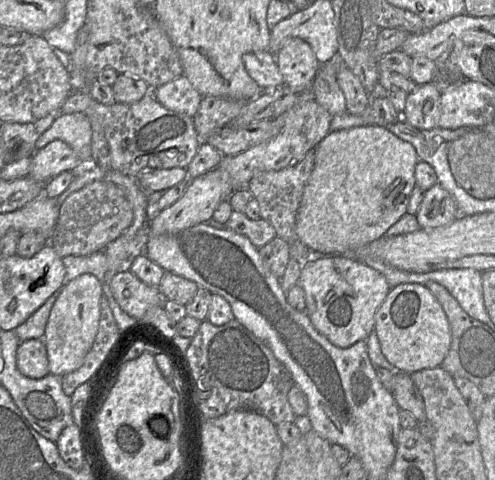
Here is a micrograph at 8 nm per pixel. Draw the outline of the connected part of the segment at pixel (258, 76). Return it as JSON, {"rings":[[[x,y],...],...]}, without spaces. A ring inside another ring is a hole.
{"rings":[[[270,51],[246,53],[242,57],[245,69],[262,90],[274,90],[284,86],[275,55]]]}

